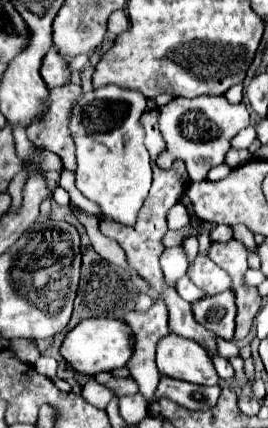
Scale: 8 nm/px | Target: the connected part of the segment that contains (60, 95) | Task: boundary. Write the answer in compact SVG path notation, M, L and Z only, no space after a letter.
M67 84L57 90L51 90L51 106L49 114L45 114L45 122L35 122L27 128L27 136L35 146L45 146L55 152L67 170L77 168L75 158L75 142L69 130L71 110L81 96L81 86Z

